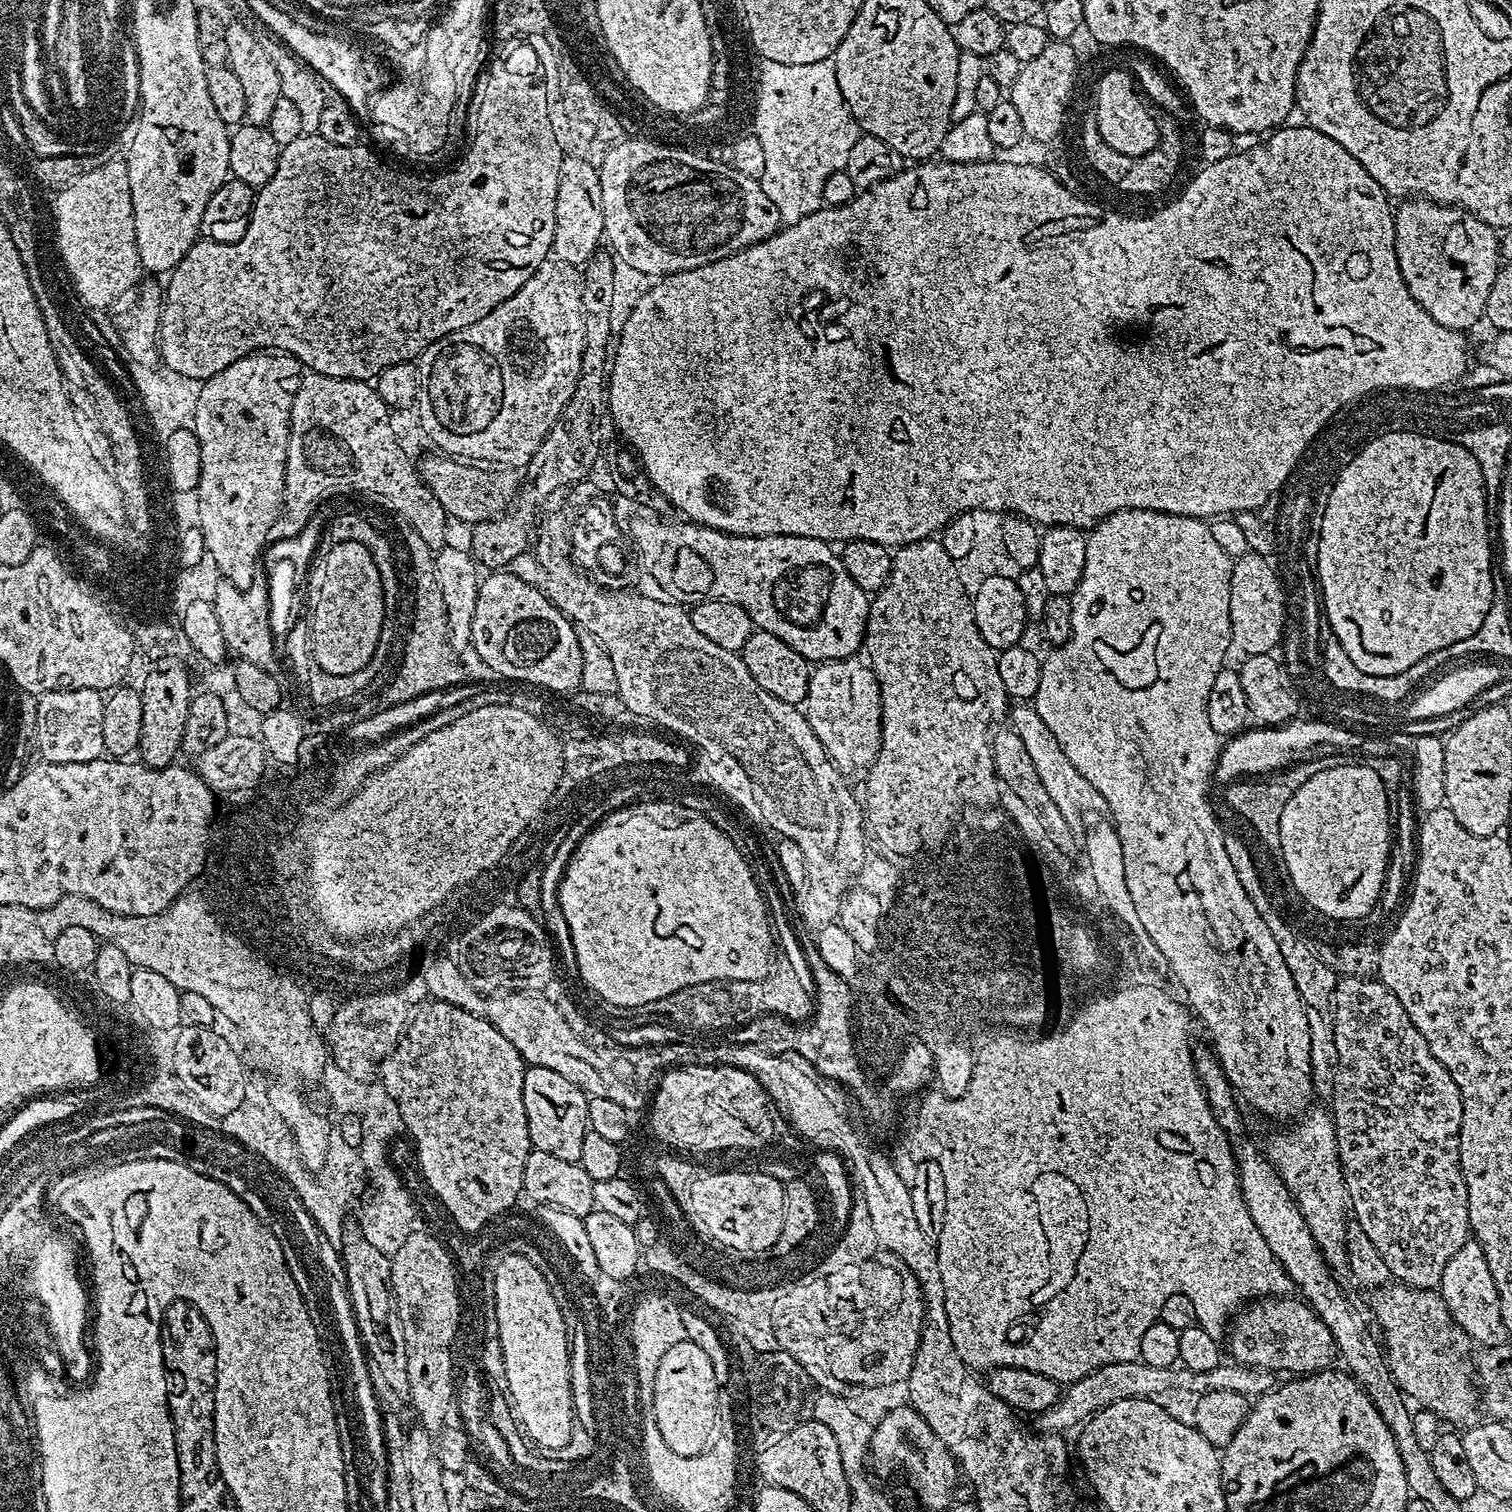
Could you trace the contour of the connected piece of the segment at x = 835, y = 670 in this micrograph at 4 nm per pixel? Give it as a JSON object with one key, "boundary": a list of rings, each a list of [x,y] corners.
{"boundary":[[[863,659],[817,663],[812,668],[808,698],[802,711],[837,768],[848,773],[855,768],[867,769],[874,762],[880,749],[880,687]]]}

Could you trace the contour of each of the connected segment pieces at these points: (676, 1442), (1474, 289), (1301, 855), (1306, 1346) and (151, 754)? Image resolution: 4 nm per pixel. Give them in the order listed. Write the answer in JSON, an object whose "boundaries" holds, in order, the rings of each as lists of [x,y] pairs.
{"boundaries":[[[[685,1339],[662,1355],[654,1378],[653,1408],[658,1430],[674,1454],[696,1456],[709,1447],[718,1424],[716,1393],[714,1368],[701,1346]]],[[[1408,198],[1401,204],[1404,205],[1395,209],[1392,218],[1398,266],[1418,306],[1422,306],[1422,310],[1426,310],[1426,314],[1434,322],[1447,328],[1469,330],[1468,328],[1474,327],[1476,323],[1481,323],[1484,320],[1486,297],[1490,294],[1490,286],[1502,267],[1497,229],[1491,228],[1469,212],[1463,212],[1461,208],[1436,204],[1433,200]]],[[[1364,762],[1358,764],[1336,764],[1333,768],[1324,768],[1321,772],[1316,772],[1300,789],[1293,791],[1286,802],[1286,810],[1282,810],[1282,820],[1280,822],[1280,842],[1278,853],[1284,859],[1284,868],[1288,871],[1288,876],[1292,879],[1295,891],[1298,893],[1301,901],[1307,904],[1309,908],[1318,910],[1335,920],[1353,920],[1363,916],[1373,915],[1374,909],[1380,900],[1380,892],[1383,889],[1384,874],[1388,866],[1390,849],[1390,816],[1388,820],[1388,809],[1390,803],[1387,800],[1386,790],[1382,782],[1374,771],[1370,770]]],[[[1261,1298],[1243,1305],[1226,1332],[1227,1355],[1229,1352],[1237,1364],[1265,1368],[1273,1374],[1311,1374],[1331,1369],[1338,1355],[1330,1330],[1303,1299],[1292,1299]]],[[[172,662],[167,666],[153,667],[153,672],[144,680],[144,688],[139,689],[142,698],[142,738],[138,749],[139,759],[147,768],[171,768],[177,755],[181,755],[182,734],[186,726],[186,714],[190,710],[190,702],[194,695],[194,687],[188,681],[188,672],[184,669],[185,665],[180,662]]]]}

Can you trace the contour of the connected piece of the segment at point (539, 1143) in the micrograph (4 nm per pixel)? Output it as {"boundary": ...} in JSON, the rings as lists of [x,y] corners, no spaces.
{"boundary":[[[529,1067],[524,1074],[524,1105],[528,1137],[533,1148],[546,1150],[554,1158],[566,1158],[579,1162],[582,1158],[583,1136],[589,1130],[588,1097],[570,1078],[554,1074],[554,1070]]]}

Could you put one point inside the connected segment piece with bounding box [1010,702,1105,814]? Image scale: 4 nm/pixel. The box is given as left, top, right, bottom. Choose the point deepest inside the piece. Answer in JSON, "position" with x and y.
{"position":[1063,783]}

